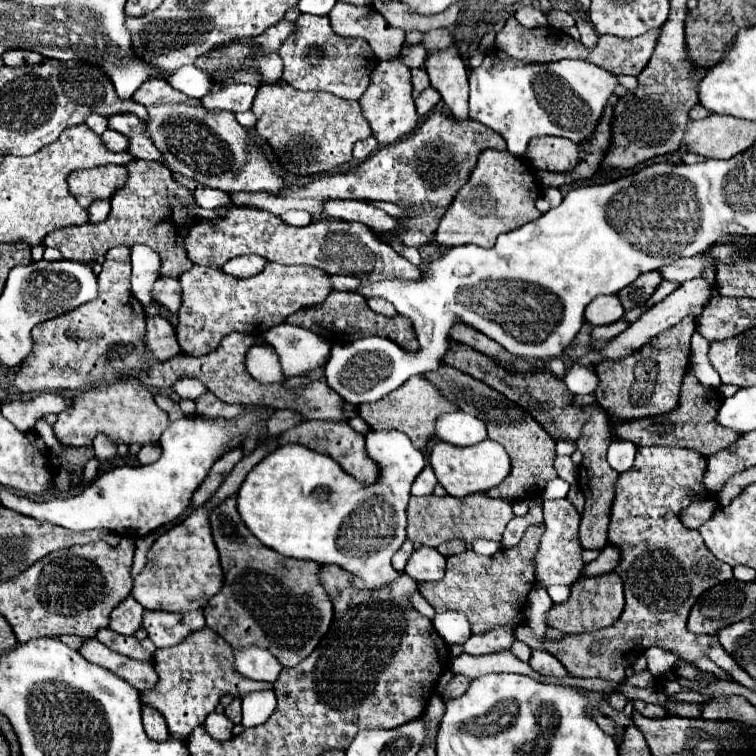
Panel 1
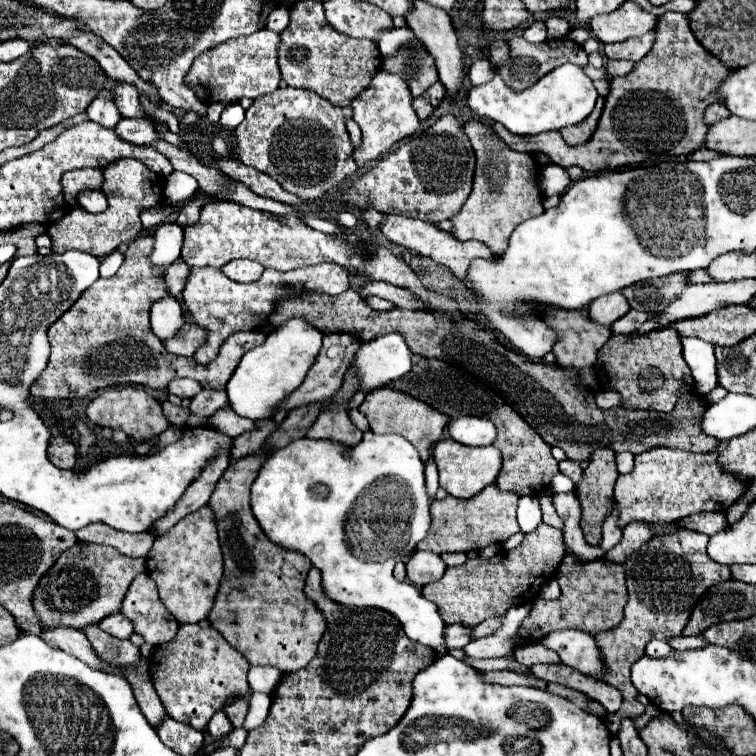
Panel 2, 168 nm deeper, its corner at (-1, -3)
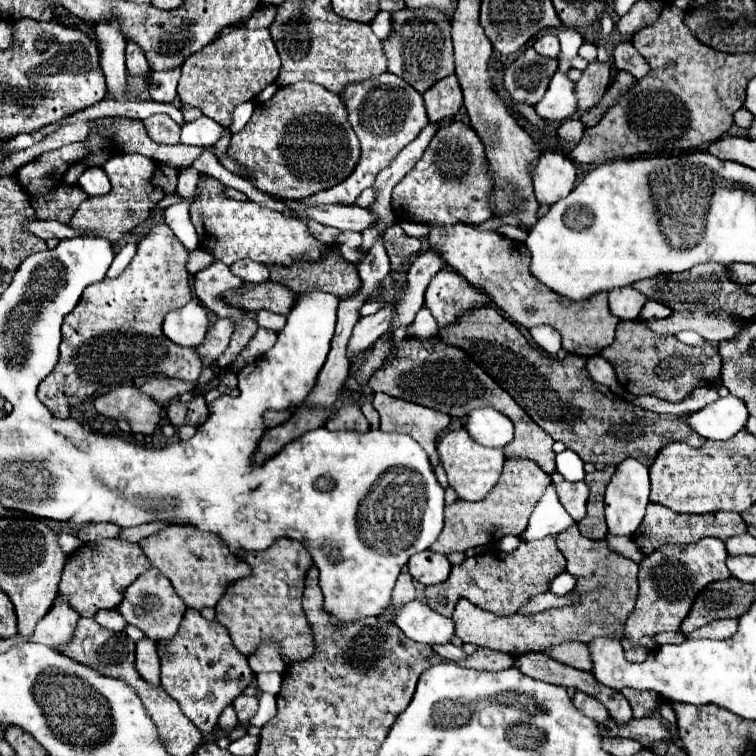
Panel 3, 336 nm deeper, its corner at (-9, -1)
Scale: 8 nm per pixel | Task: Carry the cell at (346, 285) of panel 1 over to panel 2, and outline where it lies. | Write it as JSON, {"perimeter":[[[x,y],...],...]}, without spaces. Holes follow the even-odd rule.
{"perimeter":[[[367,282],[365,288],[359,290],[361,296],[371,296],[377,294],[389,302],[393,302],[397,308],[407,308],[407,310],[425,310],[425,304],[413,296],[413,292],[407,292],[407,288],[397,288],[393,284],[385,282]]]}

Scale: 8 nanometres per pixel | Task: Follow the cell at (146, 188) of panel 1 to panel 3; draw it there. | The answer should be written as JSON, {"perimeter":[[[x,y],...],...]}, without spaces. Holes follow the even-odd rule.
{"perimeter":[[[115,154],[111,156],[103,166],[105,174],[111,180],[111,192],[101,198],[87,198],[81,202],[77,212],[73,214],[69,226],[77,230],[85,230],[85,236],[105,238],[113,246],[123,242],[125,236],[137,228],[141,222],[145,222],[151,216],[151,210],[155,204],[165,196],[163,188],[153,184],[153,174],[157,170],[157,164],[141,154]]]}

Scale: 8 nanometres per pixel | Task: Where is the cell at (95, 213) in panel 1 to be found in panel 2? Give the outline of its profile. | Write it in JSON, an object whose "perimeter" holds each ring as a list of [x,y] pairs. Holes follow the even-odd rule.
{"perimeter":[[[89,190],[89,192],[81,192],[79,198],[79,206],[85,208],[87,212],[105,212],[107,210],[107,198],[101,190]]]}

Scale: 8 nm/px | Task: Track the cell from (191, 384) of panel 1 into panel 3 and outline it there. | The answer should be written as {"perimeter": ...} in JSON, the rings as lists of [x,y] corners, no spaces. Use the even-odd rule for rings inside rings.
{"perimeter":[[[155,378],[141,386],[141,392],[155,398],[159,404],[177,398],[183,392],[193,392],[197,388],[197,382],[185,382],[177,378]]]}

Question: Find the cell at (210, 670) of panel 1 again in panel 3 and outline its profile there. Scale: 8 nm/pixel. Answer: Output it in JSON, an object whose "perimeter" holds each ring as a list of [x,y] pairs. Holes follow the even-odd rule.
{"perimeter":[[[187,610],[185,618],[179,626],[179,632],[169,640],[169,642],[157,642],[157,650],[159,650],[159,658],[161,658],[161,688],[173,698],[177,700],[177,704],[181,706],[183,714],[203,732],[209,734],[213,732],[213,728],[217,726],[217,718],[219,714],[251,684],[253,680],[253,670],[249,668],[249,660],[247,656],[243,656],[231,642],[229,632],[225,630],[225,626],[221,626],[217,620],[207,622],[197,610]]]}

